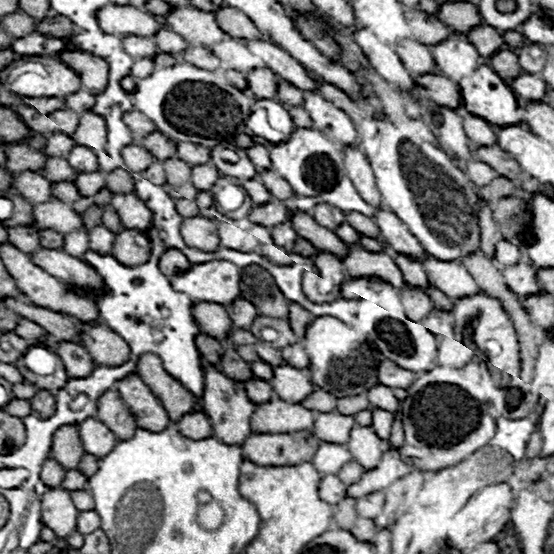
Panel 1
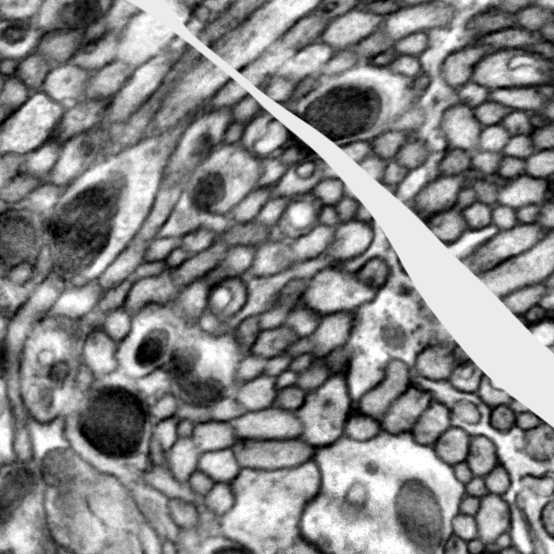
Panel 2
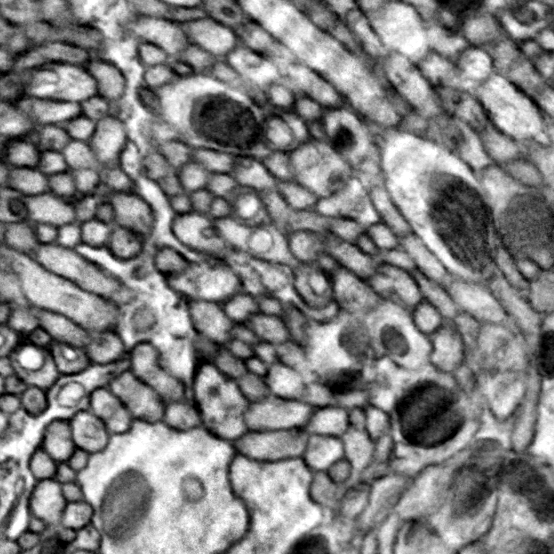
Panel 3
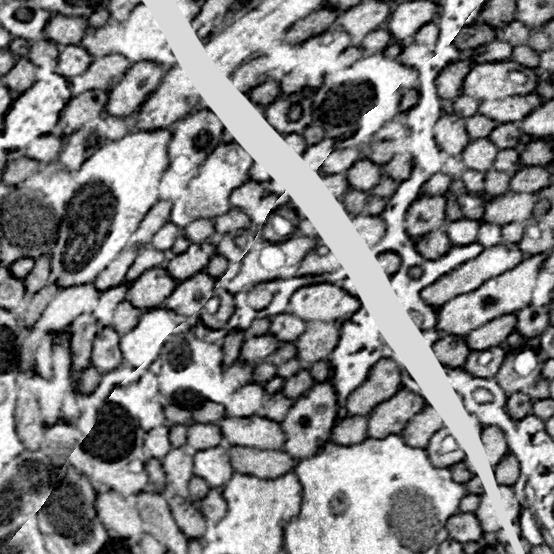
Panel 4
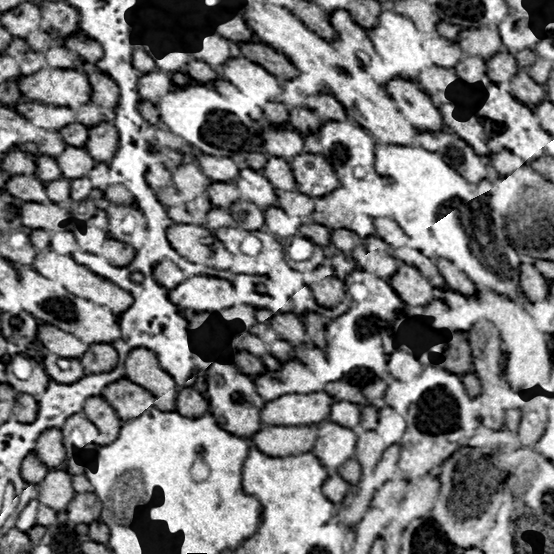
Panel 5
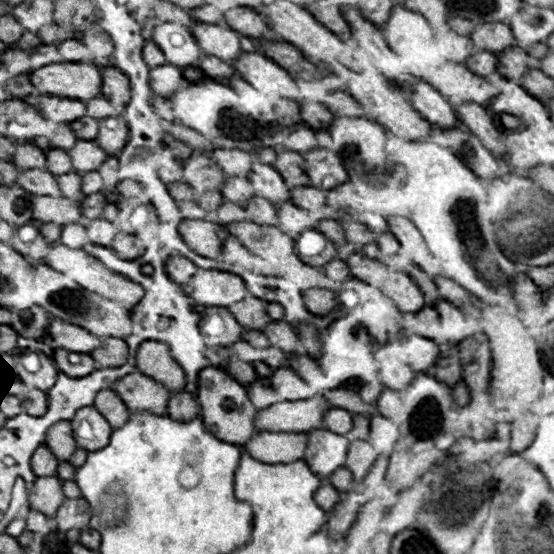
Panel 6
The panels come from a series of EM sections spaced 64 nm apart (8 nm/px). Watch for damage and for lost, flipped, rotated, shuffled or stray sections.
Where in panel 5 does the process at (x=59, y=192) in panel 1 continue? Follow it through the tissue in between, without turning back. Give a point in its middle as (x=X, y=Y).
(x=61, y=194)

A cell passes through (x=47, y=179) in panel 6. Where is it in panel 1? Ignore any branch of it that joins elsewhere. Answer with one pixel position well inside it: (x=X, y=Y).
(x=33, y=186)

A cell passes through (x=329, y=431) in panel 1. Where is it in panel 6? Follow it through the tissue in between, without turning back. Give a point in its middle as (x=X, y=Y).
(x=336, y=420)

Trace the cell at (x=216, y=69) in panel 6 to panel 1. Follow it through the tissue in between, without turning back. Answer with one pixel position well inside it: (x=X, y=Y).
(x=168, y=42)

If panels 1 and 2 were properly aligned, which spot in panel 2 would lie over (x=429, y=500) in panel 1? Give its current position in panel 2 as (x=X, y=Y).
(x=123, y=507)

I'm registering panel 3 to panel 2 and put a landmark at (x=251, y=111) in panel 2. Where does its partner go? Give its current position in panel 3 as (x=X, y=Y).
(x=298, y=107)

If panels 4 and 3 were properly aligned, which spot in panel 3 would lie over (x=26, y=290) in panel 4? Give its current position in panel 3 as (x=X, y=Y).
(x=530, y=296)

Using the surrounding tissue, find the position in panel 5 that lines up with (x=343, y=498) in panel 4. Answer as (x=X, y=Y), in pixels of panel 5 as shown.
(x=197, y=472)

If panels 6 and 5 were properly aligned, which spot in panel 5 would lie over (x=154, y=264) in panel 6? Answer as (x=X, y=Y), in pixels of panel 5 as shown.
(x=144, y=271)

